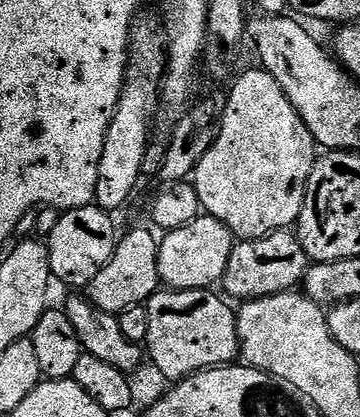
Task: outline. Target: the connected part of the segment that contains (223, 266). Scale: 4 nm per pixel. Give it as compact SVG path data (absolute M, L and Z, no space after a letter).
M200 215L185 223L185 227L177 227L162 234L157 255L157 271L159 280L167 289L211 289L222 282L225 271L229 267L229 255L237 243L237 238L217 219Z

